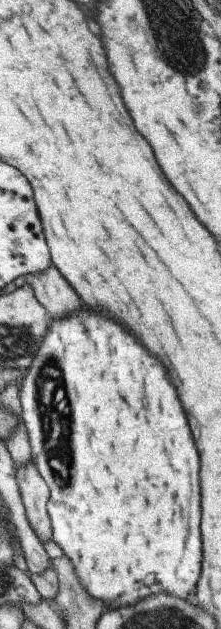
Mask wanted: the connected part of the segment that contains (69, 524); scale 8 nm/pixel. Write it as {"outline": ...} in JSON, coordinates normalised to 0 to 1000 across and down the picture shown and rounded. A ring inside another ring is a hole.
{"outline":[[[357,496],[271,510],[235,510],[158,564],[158,572],[122,590],[122,598],[86,617],[100,666],[136,700],[145,733],[226,776],[208,806],[235,839],[231,857],[321,892],[362,930],[439,955],[493,960],[493,971],[611,963],[656,948],[719,944],[719,941],[846,954],[855,944],[882,938],[882,925],[910,909],[910,852],[900,852],[900,827],[910,827],[900,747],[910,744],[900,744],[891,712],[873,712],[873,693],[855,687],[828,645],[729,576],[701,572],[638,547],[620,547],[620,541],[584,528],[566,528],[538,515],[466,506],[457,499]]]}

